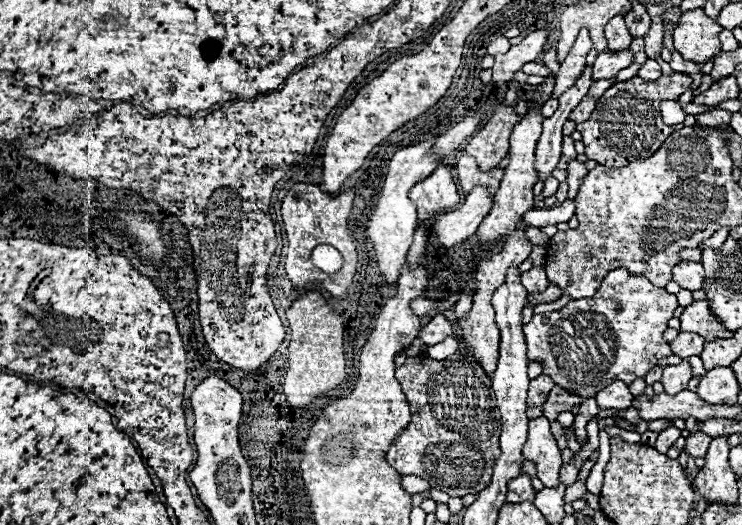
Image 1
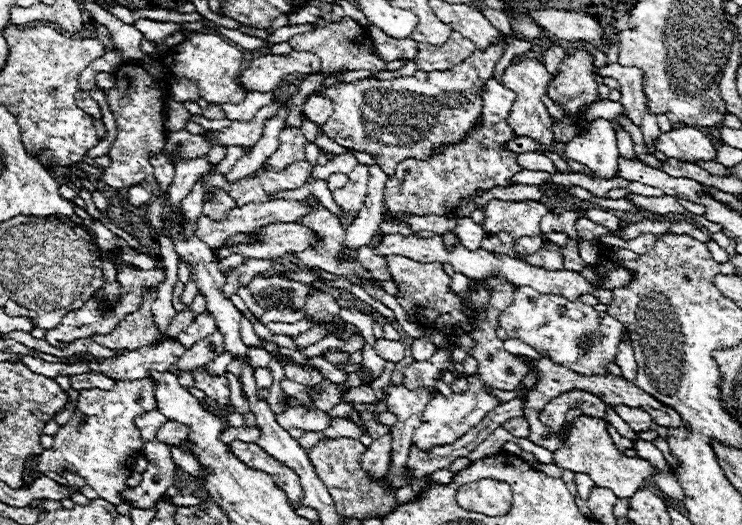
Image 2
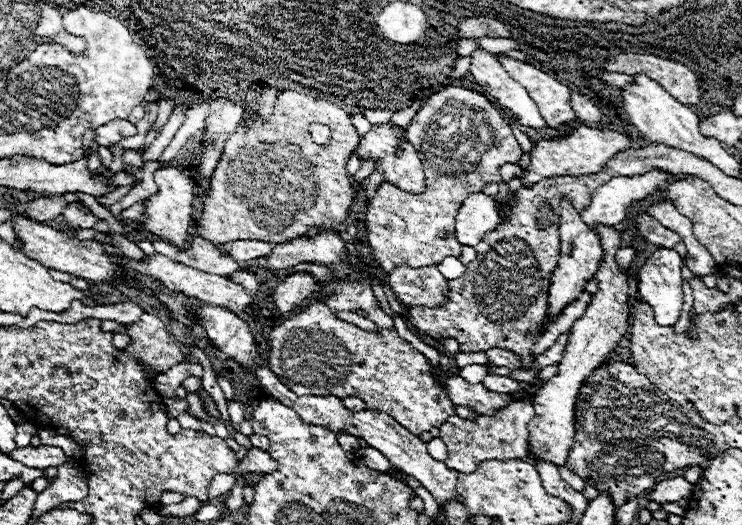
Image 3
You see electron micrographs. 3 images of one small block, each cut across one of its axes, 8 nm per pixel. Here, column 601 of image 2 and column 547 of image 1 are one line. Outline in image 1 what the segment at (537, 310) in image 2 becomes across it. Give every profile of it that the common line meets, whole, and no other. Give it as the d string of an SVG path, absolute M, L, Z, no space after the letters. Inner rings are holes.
M616 268L606 274L602 286L596 290L594 298L570 300L564 308L534 314L528 324L524 324L528 358L542 364L542 372L554 380L556 386L568 390L580 398L594 398L604 386L614 380L622 380L632 384L636 378L644 378L658 360L672 356L670 344L662 338L668 328L668 320L672 318L678 300L670 294L670 302L666 302L666 288L658 288L646 278L630 274L626 268Z

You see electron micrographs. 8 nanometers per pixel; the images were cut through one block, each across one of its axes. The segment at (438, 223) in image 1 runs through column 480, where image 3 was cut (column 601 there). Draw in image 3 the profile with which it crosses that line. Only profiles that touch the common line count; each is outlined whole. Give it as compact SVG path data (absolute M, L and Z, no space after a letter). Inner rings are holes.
M650 170L642 176L618 176L598 188L592 196L592 202L586 210L582 210L582 218L588 226L594 228L596 222L614 226L628 216L628 208L654 194L658 188L666 186L670 174L664 170Z

